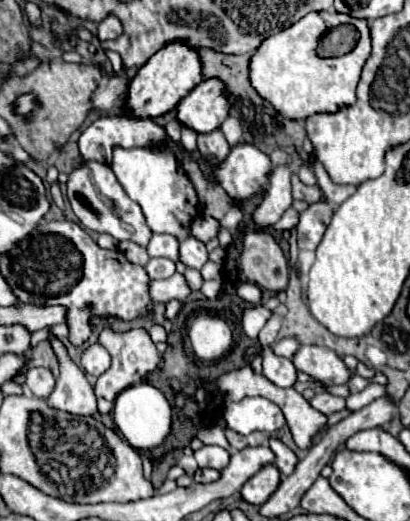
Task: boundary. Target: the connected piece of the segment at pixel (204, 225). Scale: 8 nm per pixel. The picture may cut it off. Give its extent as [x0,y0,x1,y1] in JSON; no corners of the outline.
[191,215,219,243]

